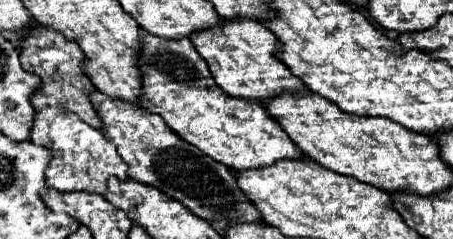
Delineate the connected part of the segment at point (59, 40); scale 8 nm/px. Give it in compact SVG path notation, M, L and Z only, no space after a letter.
M40 25L40 27L32 29L22 41L20 63L26 71L38 75L42 81L40 87L30 95L32 107L42 109L44 105L54 105L64 111L76 113L84 123L100 129L102 121L98 119L98 115L90 103L90 97L88 97L96 87L90 83L90 79L86 79L86 75L82 71L82 61L84 61L84 55L82 55L82 49L78 47L78 43L66 39L56 29Z

